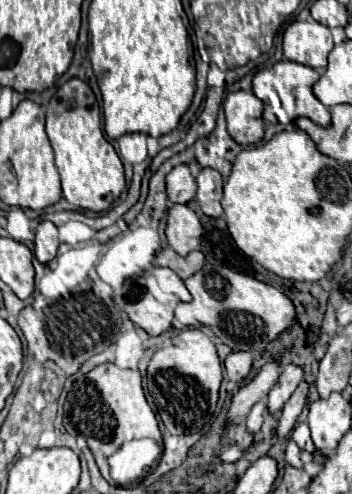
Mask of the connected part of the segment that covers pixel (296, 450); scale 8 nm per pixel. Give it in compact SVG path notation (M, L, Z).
M289 440L287 450L285 450L285 460L287 460L287 464L291 464L293 468L303 468L303 464L311 462L313 456L311 456L309 452L303 452L293 440Z

